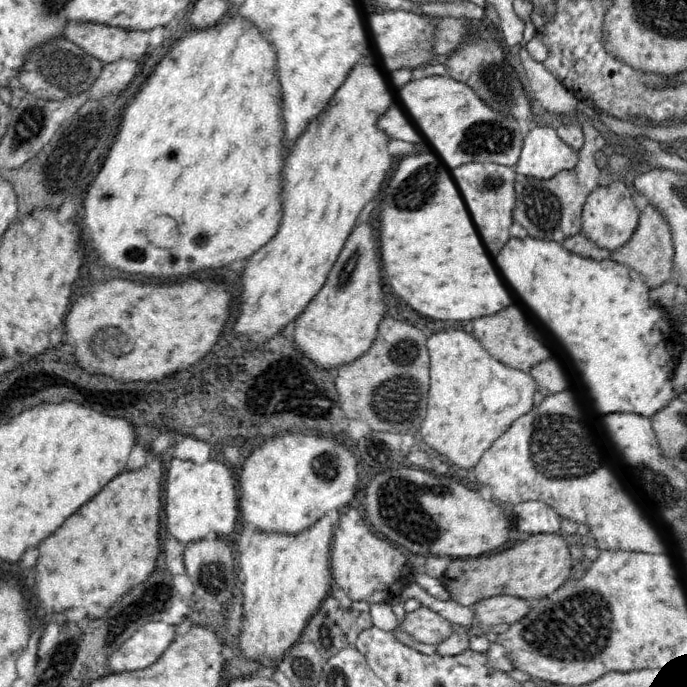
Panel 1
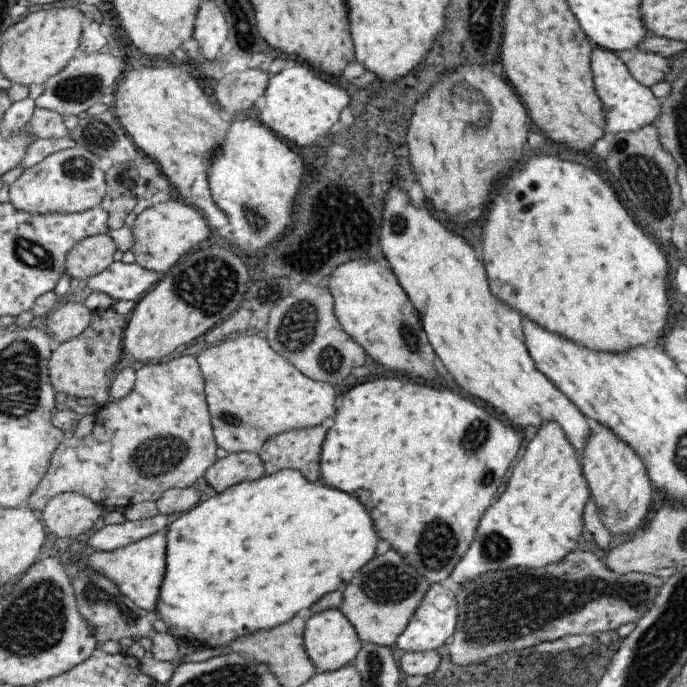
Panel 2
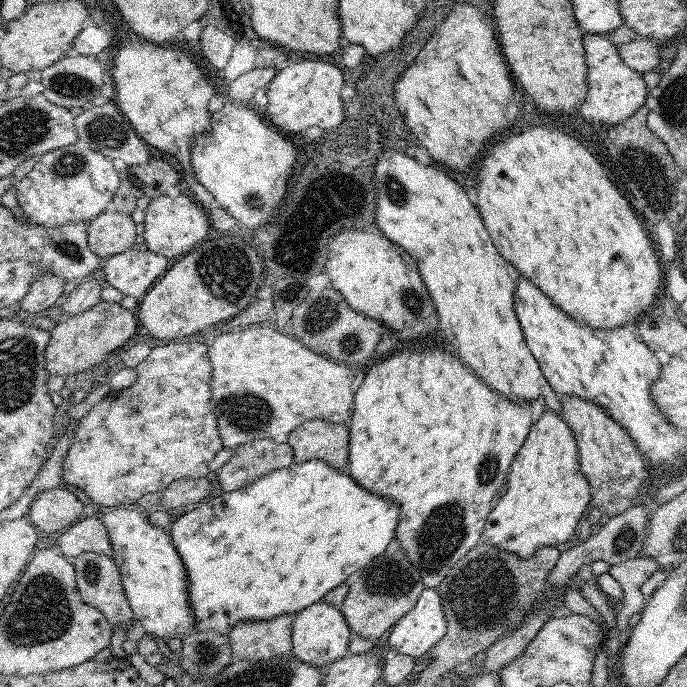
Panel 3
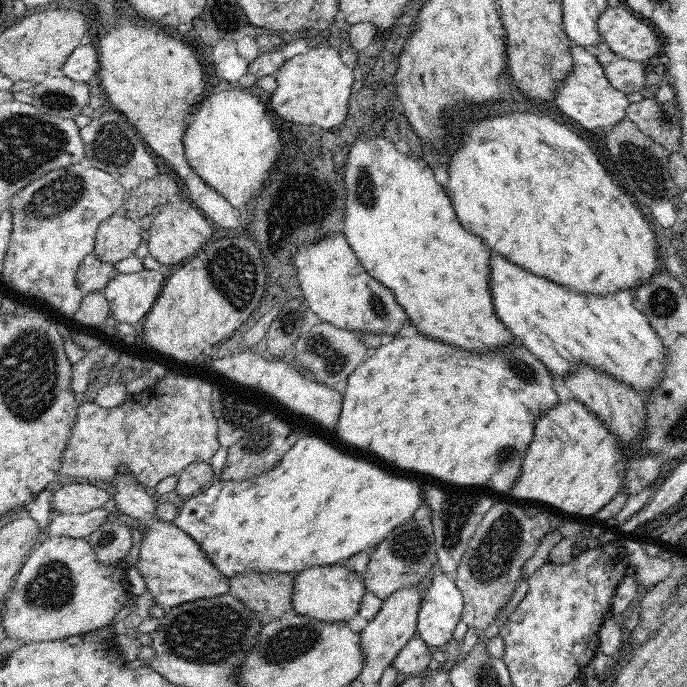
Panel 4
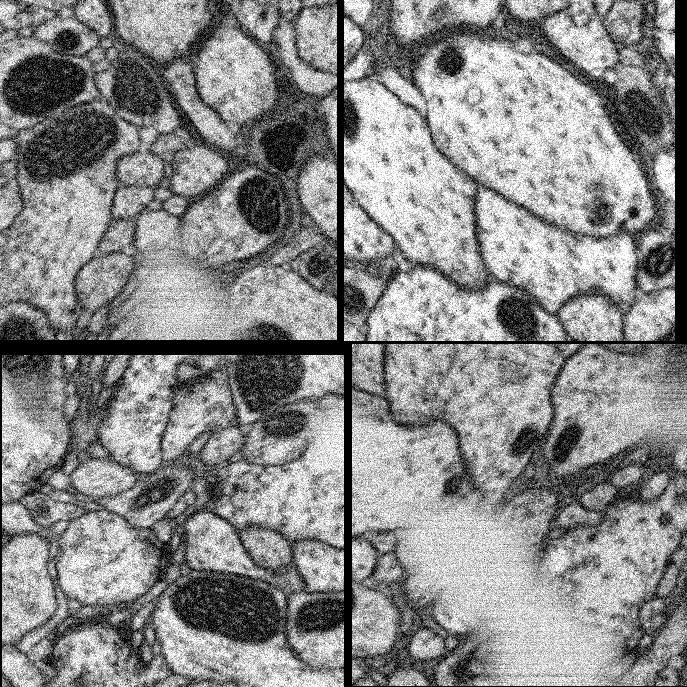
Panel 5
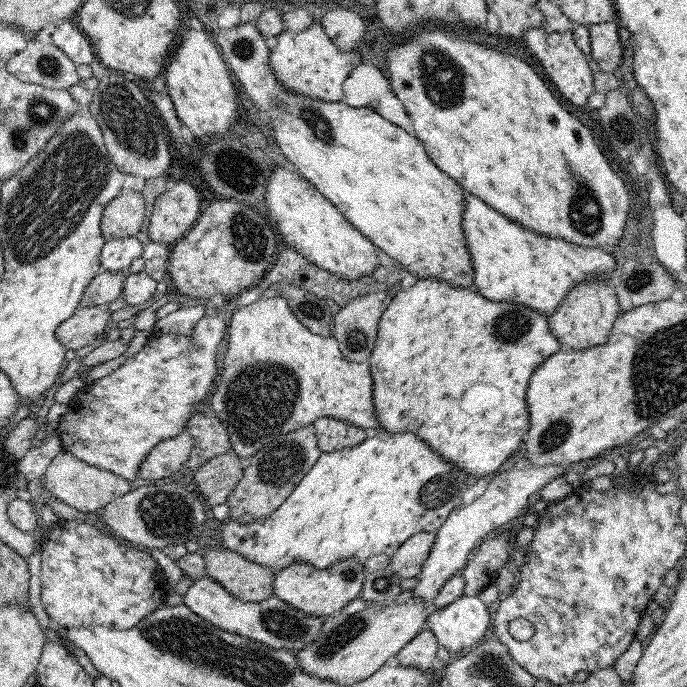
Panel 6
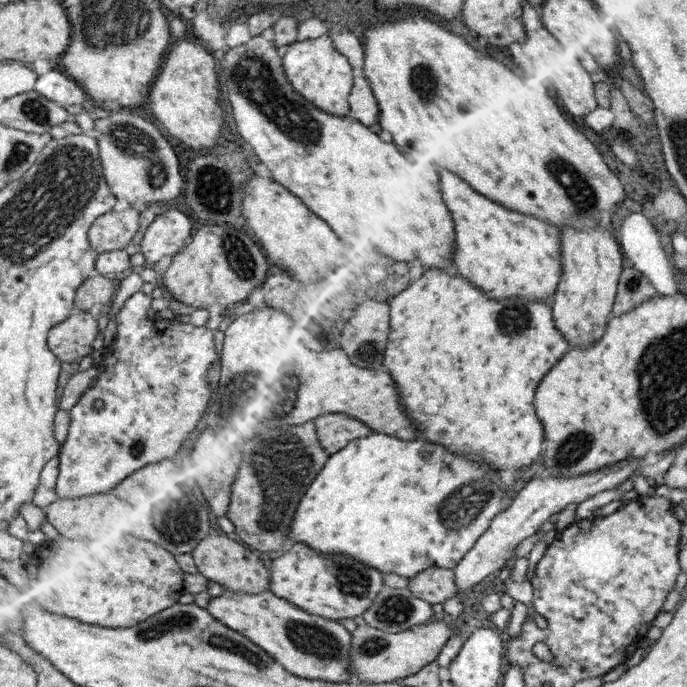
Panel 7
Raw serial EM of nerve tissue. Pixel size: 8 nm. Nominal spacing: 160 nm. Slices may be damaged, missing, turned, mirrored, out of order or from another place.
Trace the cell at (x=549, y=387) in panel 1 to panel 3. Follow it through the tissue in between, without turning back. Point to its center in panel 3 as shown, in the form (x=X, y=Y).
(x=251, y=463)

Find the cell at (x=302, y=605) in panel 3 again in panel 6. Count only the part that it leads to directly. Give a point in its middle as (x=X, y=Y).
(x=373, y=499)

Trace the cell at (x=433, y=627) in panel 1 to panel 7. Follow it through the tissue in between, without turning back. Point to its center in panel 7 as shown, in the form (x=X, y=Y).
(x=116, y=231)

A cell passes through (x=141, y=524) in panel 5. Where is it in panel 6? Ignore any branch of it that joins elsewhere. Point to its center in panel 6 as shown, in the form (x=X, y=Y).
(x=167, y=514)

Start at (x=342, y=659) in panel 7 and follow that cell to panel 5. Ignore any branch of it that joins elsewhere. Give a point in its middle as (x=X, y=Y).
(x=211, y=545)

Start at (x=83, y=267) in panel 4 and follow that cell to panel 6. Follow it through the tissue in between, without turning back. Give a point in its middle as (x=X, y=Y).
(x=119, y=255)

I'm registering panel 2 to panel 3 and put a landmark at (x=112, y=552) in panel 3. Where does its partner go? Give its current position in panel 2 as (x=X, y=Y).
(x=119, y=549)

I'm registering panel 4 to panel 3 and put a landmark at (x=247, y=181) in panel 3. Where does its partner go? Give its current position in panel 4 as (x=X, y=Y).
(x=246, y=188)

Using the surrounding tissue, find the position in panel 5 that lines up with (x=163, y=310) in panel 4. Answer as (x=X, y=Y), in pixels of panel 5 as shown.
(x=184, y=242)

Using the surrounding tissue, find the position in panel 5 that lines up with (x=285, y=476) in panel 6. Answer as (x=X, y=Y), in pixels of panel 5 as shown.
(x=299, y=435)

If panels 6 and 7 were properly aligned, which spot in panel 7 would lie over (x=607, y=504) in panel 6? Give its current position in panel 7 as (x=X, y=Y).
(x=607, y=539)

